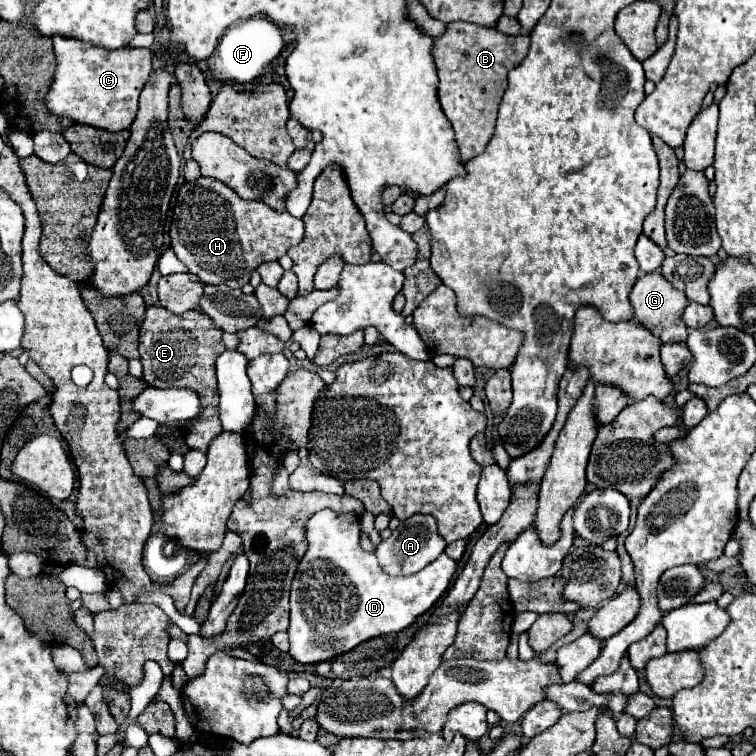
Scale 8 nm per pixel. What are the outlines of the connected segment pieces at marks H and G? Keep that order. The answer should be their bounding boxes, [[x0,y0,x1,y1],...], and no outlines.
[[170,177,304,287],[630,273,688,343]]

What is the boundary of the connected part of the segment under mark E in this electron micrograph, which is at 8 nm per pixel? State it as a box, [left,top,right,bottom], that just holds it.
[140,307,226,453]

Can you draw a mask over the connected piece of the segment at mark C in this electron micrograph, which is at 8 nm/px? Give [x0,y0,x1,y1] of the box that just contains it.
[46,35,152,133]

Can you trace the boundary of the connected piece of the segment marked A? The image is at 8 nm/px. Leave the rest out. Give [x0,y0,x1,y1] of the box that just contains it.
[376,515,446,575]

